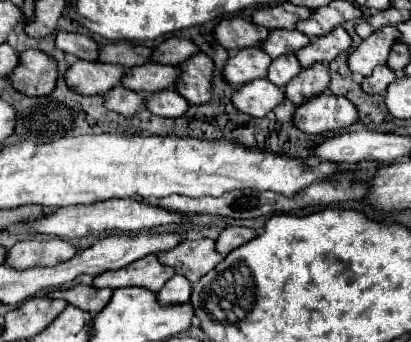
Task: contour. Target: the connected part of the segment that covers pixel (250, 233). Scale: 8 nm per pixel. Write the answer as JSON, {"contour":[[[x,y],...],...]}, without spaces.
{"contour":[[[227,227],[217,239],[217,251],[221,255],[227,255],[227,251],[233,251],[233,249],[241,247],[241,245],[249,243],[255,237],[257,237],[255,229],[249,229],[249,227]]]}

